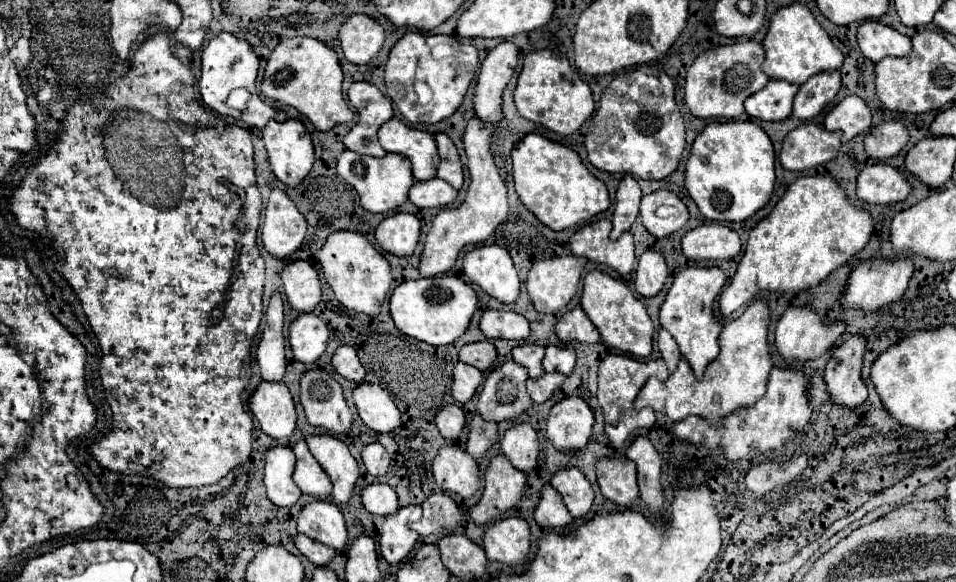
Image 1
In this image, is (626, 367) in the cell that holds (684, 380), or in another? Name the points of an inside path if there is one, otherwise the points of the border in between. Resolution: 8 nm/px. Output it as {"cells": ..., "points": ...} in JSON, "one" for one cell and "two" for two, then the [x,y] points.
{"cells":"two","points":[[657,415],[652,408],[636,411],[633,406],[634,401],[650,377],[656,377],[656,379],[664,382],[671,374]]}

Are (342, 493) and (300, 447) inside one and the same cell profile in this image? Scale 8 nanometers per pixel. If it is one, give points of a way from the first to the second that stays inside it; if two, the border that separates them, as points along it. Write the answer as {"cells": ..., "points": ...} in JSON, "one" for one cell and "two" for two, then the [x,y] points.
{"cells":"two","points":[[305,441],[314,459],[318,461],[330,478],[333,487],[332,501]]}

